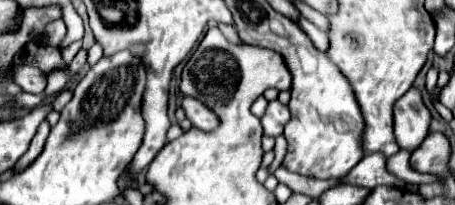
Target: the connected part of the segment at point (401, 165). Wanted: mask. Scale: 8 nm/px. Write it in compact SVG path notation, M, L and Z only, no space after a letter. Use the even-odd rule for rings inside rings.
M404 149L400 153L396 153L396 155L392 155L386 161L386 167L388 167L390 173L394 173L396 177L400 177L406 183L433 183L439 180L436 175L416 173L414 169L410 169L408 167L408 151L404 151Z

